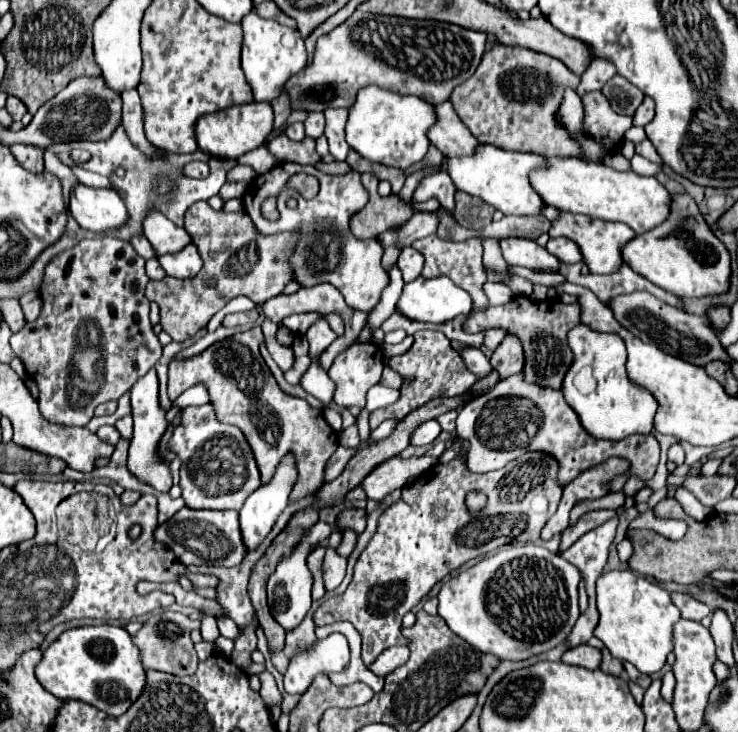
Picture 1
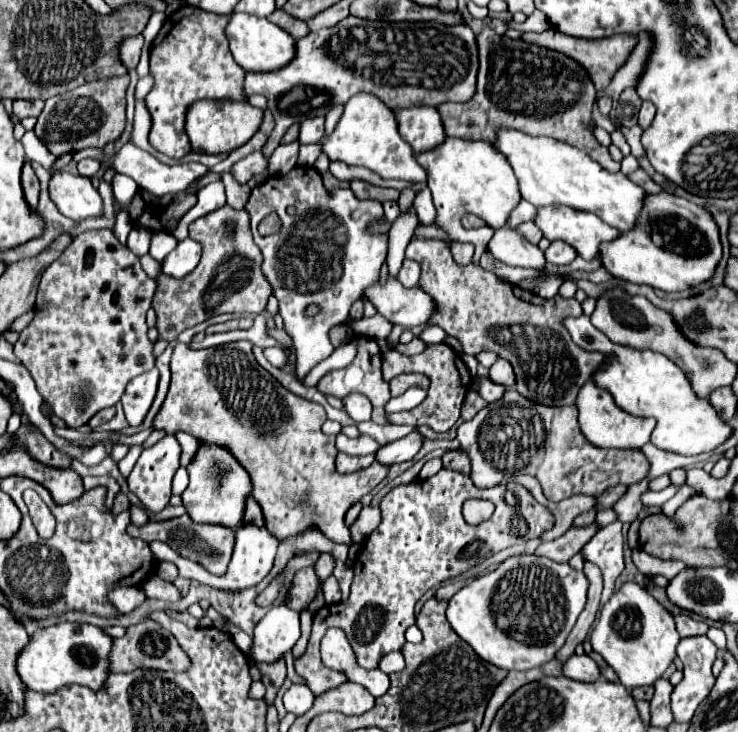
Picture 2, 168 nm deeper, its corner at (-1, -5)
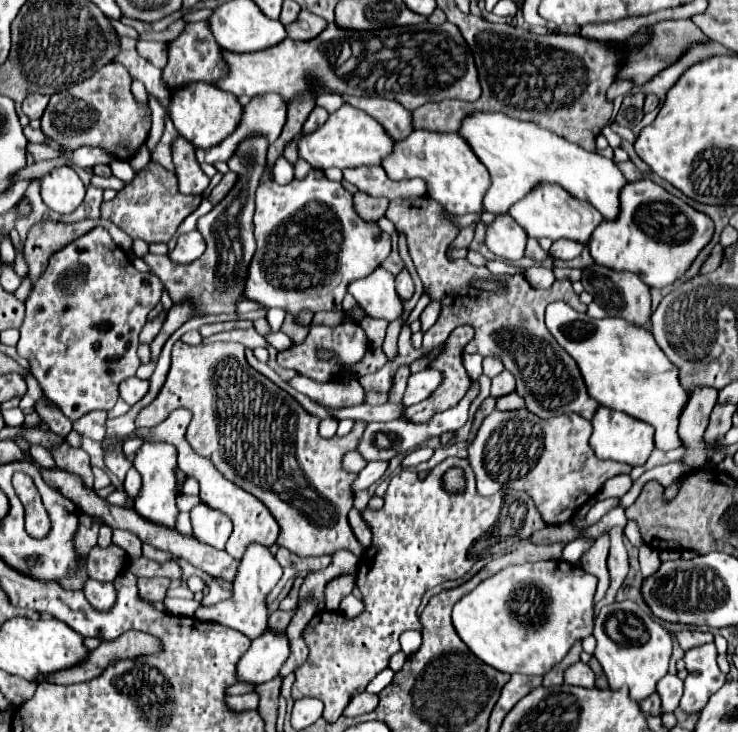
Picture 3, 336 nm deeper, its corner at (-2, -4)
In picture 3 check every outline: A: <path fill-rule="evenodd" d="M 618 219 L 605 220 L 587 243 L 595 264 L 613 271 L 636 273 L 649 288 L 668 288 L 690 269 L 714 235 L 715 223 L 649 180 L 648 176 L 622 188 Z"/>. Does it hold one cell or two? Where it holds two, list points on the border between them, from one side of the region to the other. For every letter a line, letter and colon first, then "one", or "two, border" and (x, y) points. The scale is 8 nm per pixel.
A: one

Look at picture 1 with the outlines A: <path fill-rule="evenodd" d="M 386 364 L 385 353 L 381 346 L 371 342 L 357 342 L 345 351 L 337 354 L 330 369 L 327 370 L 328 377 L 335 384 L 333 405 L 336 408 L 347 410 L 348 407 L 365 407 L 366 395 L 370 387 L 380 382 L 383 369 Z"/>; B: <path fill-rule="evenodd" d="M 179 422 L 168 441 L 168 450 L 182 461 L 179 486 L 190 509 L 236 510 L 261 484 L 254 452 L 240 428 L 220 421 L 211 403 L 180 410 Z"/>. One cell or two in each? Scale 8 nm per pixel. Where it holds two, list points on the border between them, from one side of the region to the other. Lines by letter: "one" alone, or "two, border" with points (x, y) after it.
A: one
B: one

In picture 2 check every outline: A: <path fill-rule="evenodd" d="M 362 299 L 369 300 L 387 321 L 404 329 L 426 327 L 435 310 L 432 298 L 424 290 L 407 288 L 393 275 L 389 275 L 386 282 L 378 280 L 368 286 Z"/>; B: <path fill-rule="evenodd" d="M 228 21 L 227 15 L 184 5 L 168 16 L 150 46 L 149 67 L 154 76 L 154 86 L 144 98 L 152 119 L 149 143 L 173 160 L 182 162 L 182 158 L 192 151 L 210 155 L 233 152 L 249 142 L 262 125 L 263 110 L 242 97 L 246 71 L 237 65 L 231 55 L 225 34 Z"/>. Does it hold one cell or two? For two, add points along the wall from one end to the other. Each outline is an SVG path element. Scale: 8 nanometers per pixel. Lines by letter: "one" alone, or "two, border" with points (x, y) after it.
A: one
B: two, border (243, 99), (197, 99), (184, 114), (184, 132), (188, 137), (192, 150)

